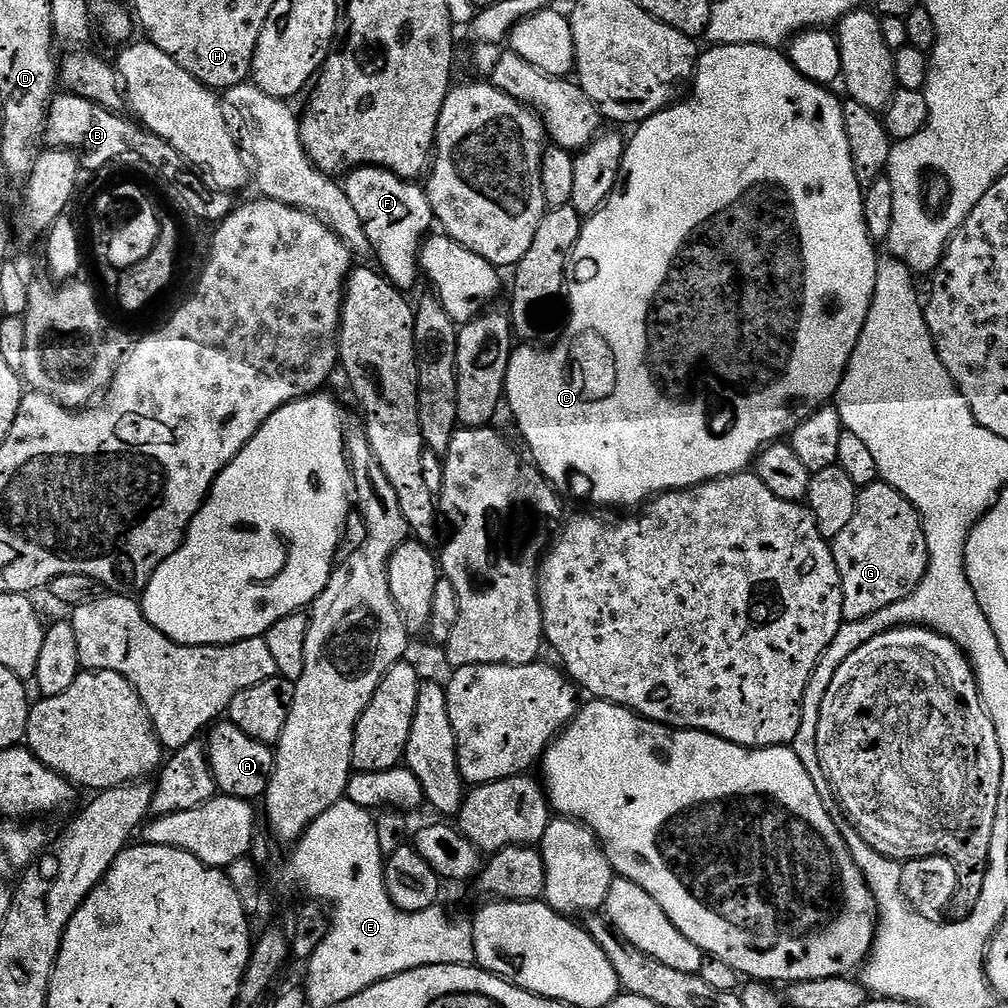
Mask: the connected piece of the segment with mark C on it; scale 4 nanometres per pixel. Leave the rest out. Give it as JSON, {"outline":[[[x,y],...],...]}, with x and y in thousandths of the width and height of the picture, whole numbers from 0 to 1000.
{"outline":[[[711,44],[703,49],[703,52],[695,51],[693,53],[685,94],[668,103],[667,106],[659,108],[658,111],[654,111],[651,115],[646,115],[644,119],[638,120],[628,130],[632,131],[628,133],[627,139],[625,135],[622,140],[617,157],[615,180],[612,181],[611,188],[607,189],[605,196],[594,210],[590,210],[589,213],[578,219],[575,235],[567,253],[569,261],[565,266],[565,281],[562,286],[562,299],[563,298],[563,306],[567,309],[567,314],[563,317],[563,326],[561,329],[559,326],[558,336],[554,341],[554,345],[557,345],[560,350],[553,357],[545,359],[544,369],[532,369],[532,353],[528,350],[531,348],[527,344],[516,343],[520,345],[513,344],[509,348],[506,363],[502,367],[502,379],[500,380],[502,405],[508,408],[508,413],[512,416],[512,421],[516,424],[516,429],[520,432],[525,446],[528,447],[526,449],[527,455],[536,465],[537,470],[552,485],[553,489],[560,490],[560,487],[567,480],[569,487],[580,488],[581,491],[587,492],[589,499],[600,500],[603,506],[611,506],[607,504],[627,506],[654,492],[657,488],[672,488],[678,484],[688,484],[698,480],[701,476],[711,476],[713,472],[726,472],[730,468],[737,468],[749,457],[756,445],[761,444],[764,440],[777,438],[796,418],[804,415],[804,411],[808,411],[813,405],[818,404],[833,388],[833,381],[837,377],[837,368],[841,365],[843,355],[851,343],[851,335],[859,323],[859,315],[863,312],[863,304],[867,296],[871,249],[869,250],[870,243],[861,230],[857,215],[858,188],[854,187],[851,177],[847,177],[847,161],[843,157],[843,141],[839,137],[839,121],[837,120],[837,105],[834,96],[829,96],[825,89],[822,89],[818,84],[809,83],[795,73],[774,48],[761,48],[755,44]]]}

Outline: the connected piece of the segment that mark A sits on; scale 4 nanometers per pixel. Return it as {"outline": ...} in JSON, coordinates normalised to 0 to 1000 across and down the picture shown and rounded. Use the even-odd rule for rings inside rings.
{"outline":[[[215,716],[205,723],[204,745],[206,759],[210,762],[210,770],[214,774],[215,783],[221,789],[231,790],[237,794],[254,796],[266,784],[270,771],[270,762],[274,759],[274,751],[267,739],[248,732],[236,720],[228,716]]]}

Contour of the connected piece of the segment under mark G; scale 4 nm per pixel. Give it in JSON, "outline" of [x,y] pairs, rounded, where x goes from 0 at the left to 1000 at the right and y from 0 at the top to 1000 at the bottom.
{"outline":[[[870,478],[852,485],[847,514],[824,537],[825,553],[833,570],[835,581],[835,605],[838,616],[854,615],[876,603],[892,600],[908,587],[921,567],[921,543],[917,533],[917,521],[909,503],[895,489],[882,480]]]}

